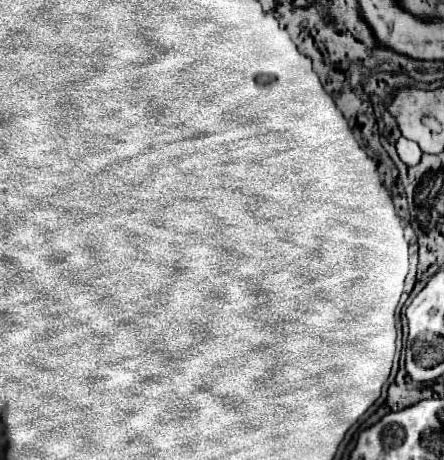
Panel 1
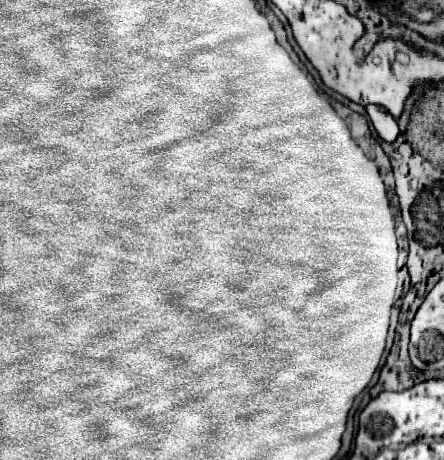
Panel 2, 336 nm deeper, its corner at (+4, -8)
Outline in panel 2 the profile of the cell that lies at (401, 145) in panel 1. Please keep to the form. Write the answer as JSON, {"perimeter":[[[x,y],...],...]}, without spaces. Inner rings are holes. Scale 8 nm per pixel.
{"perimeter":[[[368,104],[364,108],[366,108],[366,114],[368,114],[374,130],[378,132],[378,136],[382,140],[386,140],[386,142],[394,142],[396,136],[398,136],[398,124],[396,124],[394,116],[386,108],[382,108],[382,106]]]}

